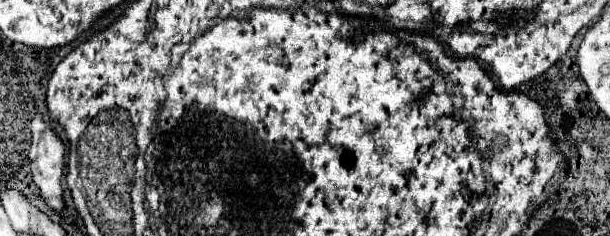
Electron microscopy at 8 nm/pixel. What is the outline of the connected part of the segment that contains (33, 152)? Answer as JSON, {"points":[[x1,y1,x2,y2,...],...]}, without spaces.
{"points":[[36,112,32,118,32,144,30,144,30,172,34,184,40,188,40,196,60,212,64,208,62,202,62,170,64,170,64,152,66,144,54,132,50,124,46,124,44,116]]}

